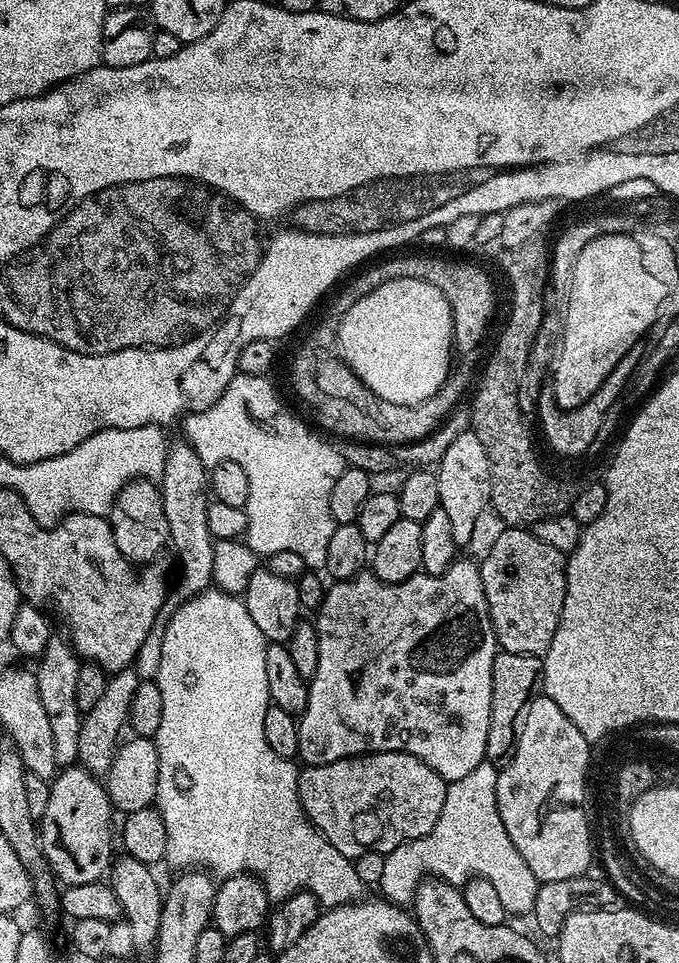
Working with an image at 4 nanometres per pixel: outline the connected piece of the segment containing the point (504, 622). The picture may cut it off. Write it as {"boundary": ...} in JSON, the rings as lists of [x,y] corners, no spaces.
{"boundary":[[[508,526],[503,530],[505,532],[498,533],[496,541],[489,546],[484,560],[479,561],[480,577],[486,590],[486,602],[490,606],[496,643],[510,654],[543,657],[554,638],[554,630],[558,630],[558,618],[562,614],[562,602],[566,598],[566,556],[548,542],[542,542],[527,527]]]}

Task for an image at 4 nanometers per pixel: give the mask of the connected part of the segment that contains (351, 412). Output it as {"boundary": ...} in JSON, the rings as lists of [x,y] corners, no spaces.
{"boundary":[[[312,340],[309,344],[302,345],[292,360],[292,388],[320,415],[321,429],[329,428],[330,431],[337,432],[337,437],[340,438],[367,440],[368,443],[381,446],[399,446],[409,444],[410,441],[420,441],[432,433],[463,403],[462,398],[475,385],[486,359],[484,351],[483,347],[478,347],[461,353],[453,363],[446,382],[426,402],[389,402],[378,398],[367,387],[364,393],[368,396],[368,408],[360,408],[352,400],[348,400],[348,376],[352,373],[352,367],[344,363],[333,349],[332,353],[318,341]]]}

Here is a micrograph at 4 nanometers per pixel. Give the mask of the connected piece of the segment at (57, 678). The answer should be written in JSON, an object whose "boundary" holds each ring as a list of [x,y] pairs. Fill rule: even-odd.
{"boundary":[[[53,634],[50,642],[46,642],[46,650],[34,665],[38,695],[42,698],[42,707],[46,710],[47,721],[50,722],[50,735],[54,738],[54,762],[57,766],[72,766],[77,763],[78,730],[82,713],[78,710],[74,690],[78,687],[78,670],[81,663],[71,643],[63,635]]]}

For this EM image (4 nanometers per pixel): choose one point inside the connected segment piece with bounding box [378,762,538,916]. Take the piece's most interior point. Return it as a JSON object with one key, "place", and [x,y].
{"place":[468,840]}

